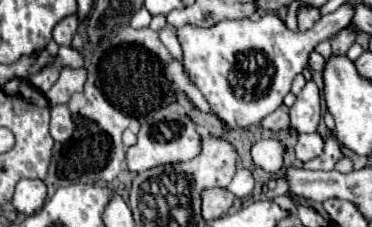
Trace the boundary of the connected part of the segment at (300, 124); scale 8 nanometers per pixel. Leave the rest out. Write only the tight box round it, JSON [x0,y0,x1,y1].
[290,81,320,133]

